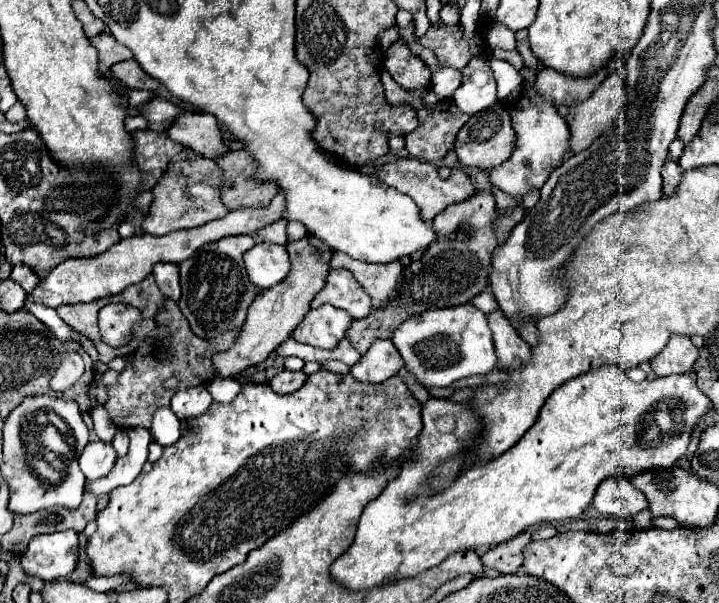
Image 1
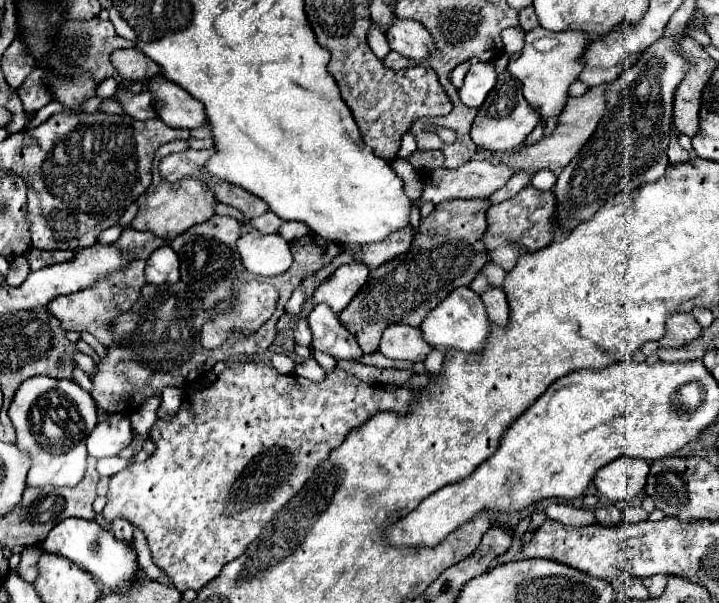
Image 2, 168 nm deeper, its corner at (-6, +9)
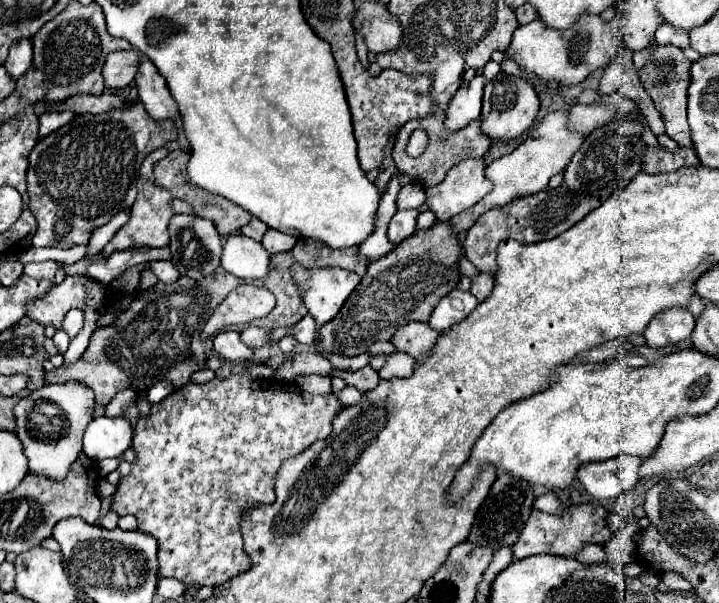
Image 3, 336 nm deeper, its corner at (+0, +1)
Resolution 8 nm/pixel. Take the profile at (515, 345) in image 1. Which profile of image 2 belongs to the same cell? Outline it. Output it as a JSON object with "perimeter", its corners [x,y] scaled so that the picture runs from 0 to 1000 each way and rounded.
{"perimeter":[[[682,478],[670,488],[670,498],[676,504],[676,521],[679,531],[695,544],[701,544],[709,531],[709,511],[707,511],[707,498],[704,488],[693,478]]]}

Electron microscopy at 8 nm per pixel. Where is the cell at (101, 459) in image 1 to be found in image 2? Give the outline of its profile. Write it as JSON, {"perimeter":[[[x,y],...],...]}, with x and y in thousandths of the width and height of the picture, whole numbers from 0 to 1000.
{"perimeter":[[[153,687],[122,723],[122,753],[134,763],[161,756],[172,740],[184,733],[184,726],[186,720],[181,710],[181,693],[167,687]]]}

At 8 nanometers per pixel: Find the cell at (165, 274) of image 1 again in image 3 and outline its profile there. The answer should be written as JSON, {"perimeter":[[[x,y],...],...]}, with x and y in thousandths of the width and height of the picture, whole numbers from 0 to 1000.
{"perimeter":[[[228,431],[211,434],[211,438],[209,438],[209,448],[211,448],[225,468],[231,468],[231,471],[239,471],[239,468],[245,468],[245,464],[250,461],[250,451],[245,451],[245,441],[242,441],[239,434],[228,434]]]}

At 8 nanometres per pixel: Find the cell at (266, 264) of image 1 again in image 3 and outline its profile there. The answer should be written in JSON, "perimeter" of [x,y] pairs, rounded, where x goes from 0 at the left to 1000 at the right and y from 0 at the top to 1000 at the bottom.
{"perimeter":[[[323,388],[312,401],[309,444],[334,461],[364,461],[373,454],[376,421],[362,401],[339,391]]]}

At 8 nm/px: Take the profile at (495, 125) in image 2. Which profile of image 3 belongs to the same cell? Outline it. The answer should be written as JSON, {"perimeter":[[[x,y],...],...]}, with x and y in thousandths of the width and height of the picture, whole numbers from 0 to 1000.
{"perimeter":[[[693,126],[673,143],[673,179],[668,192],[670,216],[682,229],[695,229],[695,232],[720,229],[743,206],[748,182],[751,182],[751,163],[740,146],[740,139],[734,139],[734,133],[718,129],[718,126],[707,126],[704,133],[698,133],[698,126]]]}

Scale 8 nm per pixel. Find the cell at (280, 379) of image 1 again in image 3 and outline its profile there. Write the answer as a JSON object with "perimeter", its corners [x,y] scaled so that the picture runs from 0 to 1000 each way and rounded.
{"perimeter":[[[412,624],[412,637],[431,653],[459,653],[462,650],[462,637],[456,624]]]}

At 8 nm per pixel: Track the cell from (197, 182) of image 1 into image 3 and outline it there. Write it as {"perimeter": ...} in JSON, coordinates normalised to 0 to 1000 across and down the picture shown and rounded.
{"perimeter":[[[231,245],[214,249],[195,275],[195,295],[192,295],[192,328],[184,342],[184,358],[181,365],[159,388],[159,395],[142,411],[142,418],[161,418],[161,415],[178,415],[186,408],[206,408],[206,411],[225,411],[236,401],[234,395],[234,365],[242,358],[236,345],[236,322],[228,312],[220,312],[214,303],[213,277],[223,262],[234,255]]]}

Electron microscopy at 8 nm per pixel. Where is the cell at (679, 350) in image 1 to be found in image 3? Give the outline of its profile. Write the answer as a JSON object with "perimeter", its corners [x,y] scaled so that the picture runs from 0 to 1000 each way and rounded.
{"perimeter":[[[929,511],[910,524],[907,537],[896,547],[898,570],[904,577],[924,577],[929,570],[943,570],[946,564],[960,561],[968,527],[954,511]]]}

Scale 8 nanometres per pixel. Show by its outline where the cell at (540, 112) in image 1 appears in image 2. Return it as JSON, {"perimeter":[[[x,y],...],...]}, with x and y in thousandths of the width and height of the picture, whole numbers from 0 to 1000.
{"perimeter":[[[743,46],[743,53],[732,53],[732,73],[726,93],[707,106],[707,119],[726,136],[726,153],[732,169],[751,189],[754,202],[776,202],[787,169],[790,169],[790,143],[809,119],[807,93],[812,90],[818,70],[809,53],[765,53],[757,46]]]}

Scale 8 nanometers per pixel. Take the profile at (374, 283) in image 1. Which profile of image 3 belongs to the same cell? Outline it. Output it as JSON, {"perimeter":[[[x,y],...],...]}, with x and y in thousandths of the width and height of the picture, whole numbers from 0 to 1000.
{"perimeter":[[[554,348],[540,375],[540,395],[545,401],[559,401],[579,385],[579,362],[584,348]]]}

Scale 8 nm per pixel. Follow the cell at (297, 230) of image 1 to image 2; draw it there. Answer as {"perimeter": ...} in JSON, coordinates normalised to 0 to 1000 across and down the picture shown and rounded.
{"perimeter":[[[403,365],[403,368],[395,368],[395,371],[392,371],[392,378],[389,378],[389,385],[387,385],[387,388],[389,388],[395,398],[406,401],[406,398],[414,398],[414,395],[426,391],[428,385],[431,385],[431,378],[428,378],[428,375],[423,375],[420,368]]]}

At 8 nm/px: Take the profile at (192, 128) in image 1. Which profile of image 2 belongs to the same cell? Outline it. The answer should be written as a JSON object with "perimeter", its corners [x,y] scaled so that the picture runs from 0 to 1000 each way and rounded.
{"perimeter":[[[225,126],[209,133],[209,153],[214,156],[214,172],[220,192],[239,212],[278,212],[287,202],[284,172],[267,163],[256,146],[239,139]]]}

